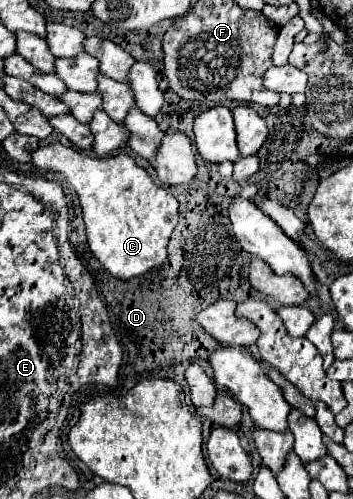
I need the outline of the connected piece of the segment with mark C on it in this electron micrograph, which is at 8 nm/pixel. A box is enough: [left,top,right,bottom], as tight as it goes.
[32,143,178,279]

